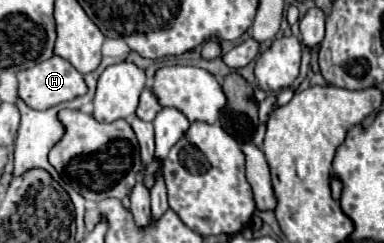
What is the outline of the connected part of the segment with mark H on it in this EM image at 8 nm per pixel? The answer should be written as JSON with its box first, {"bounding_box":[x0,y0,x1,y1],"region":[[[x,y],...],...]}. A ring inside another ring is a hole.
{"bounding_box":[17,55,87,109],"region":[[[57,55],[31,69],[19,71],[17,81],[17,95],[31,109],[49,109],[87,93],[83,75]]]}

